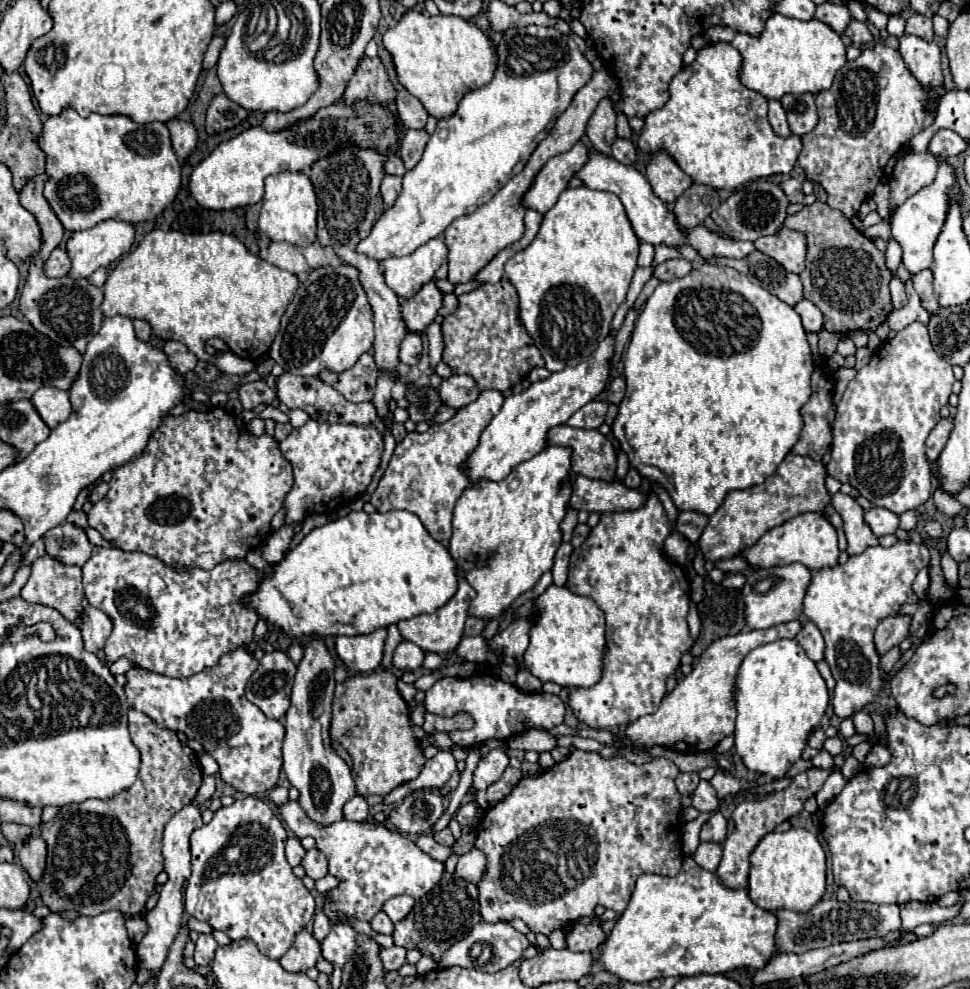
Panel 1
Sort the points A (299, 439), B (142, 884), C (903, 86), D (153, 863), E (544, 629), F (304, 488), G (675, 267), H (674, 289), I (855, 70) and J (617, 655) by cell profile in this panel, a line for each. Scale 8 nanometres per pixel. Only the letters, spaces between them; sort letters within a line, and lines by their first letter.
A F
B D
C I
E
G
H
J

